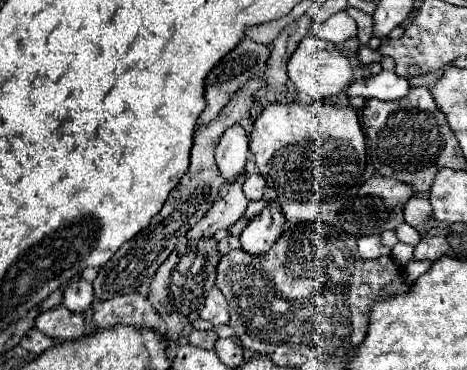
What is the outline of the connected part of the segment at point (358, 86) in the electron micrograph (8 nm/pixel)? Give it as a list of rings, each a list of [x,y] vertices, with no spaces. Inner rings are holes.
[[[381,71],[379,75],[369,75],[353,81],[347,89],[347,97],[365,97],[365,99],[379,99],[379,101],[397,101],[405,97],[409,91],[409,81],[395,71]]]

